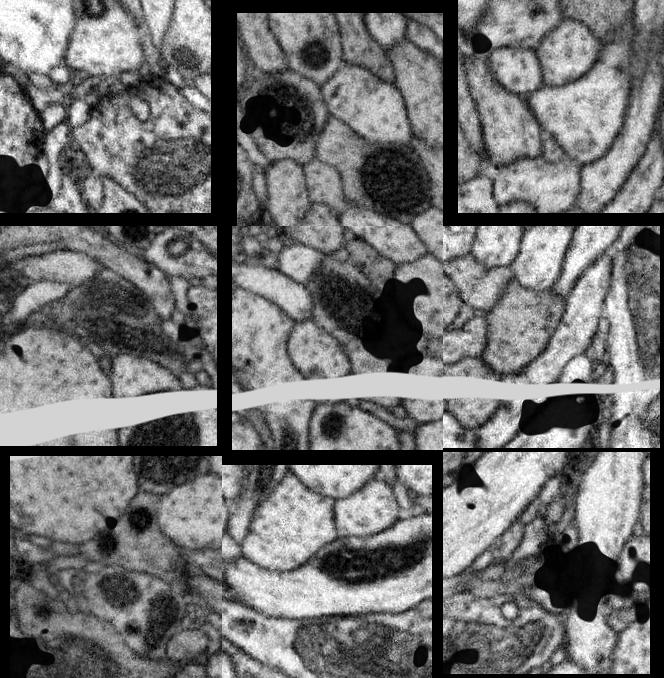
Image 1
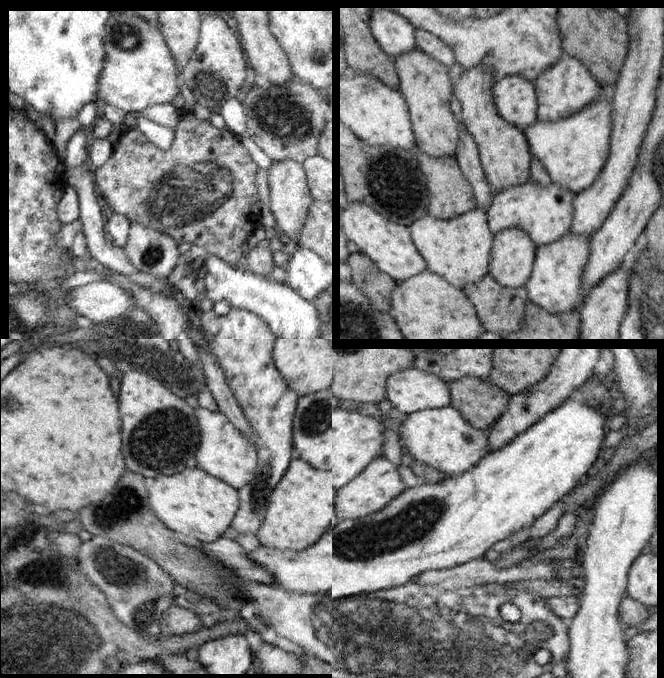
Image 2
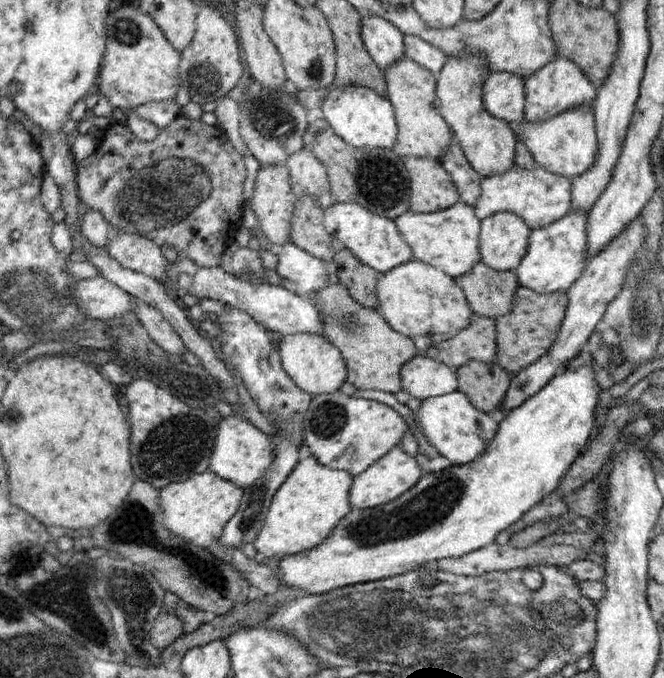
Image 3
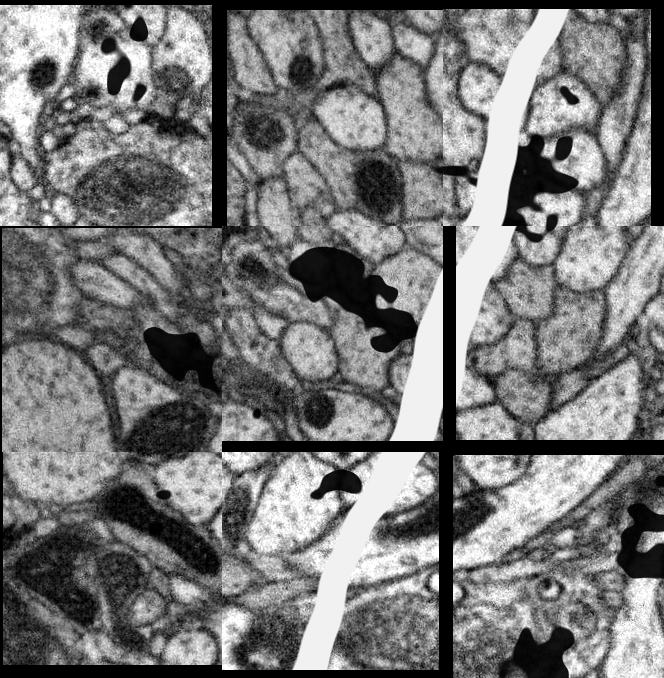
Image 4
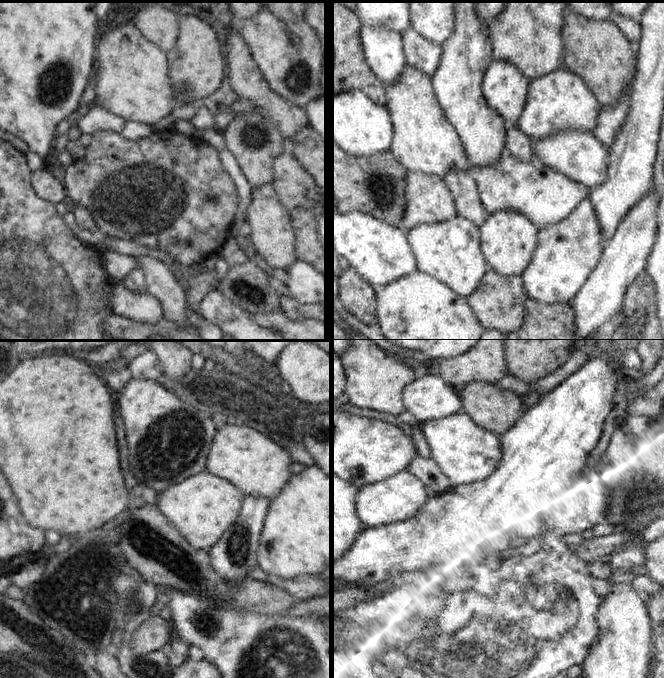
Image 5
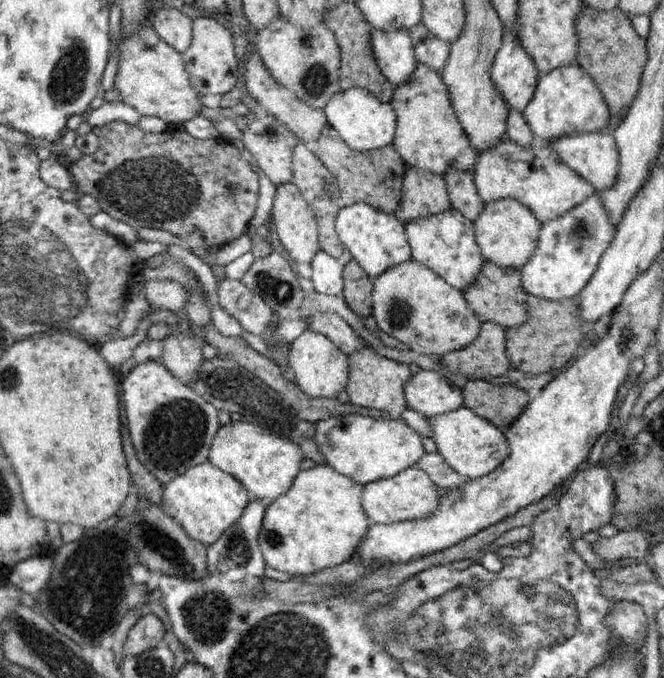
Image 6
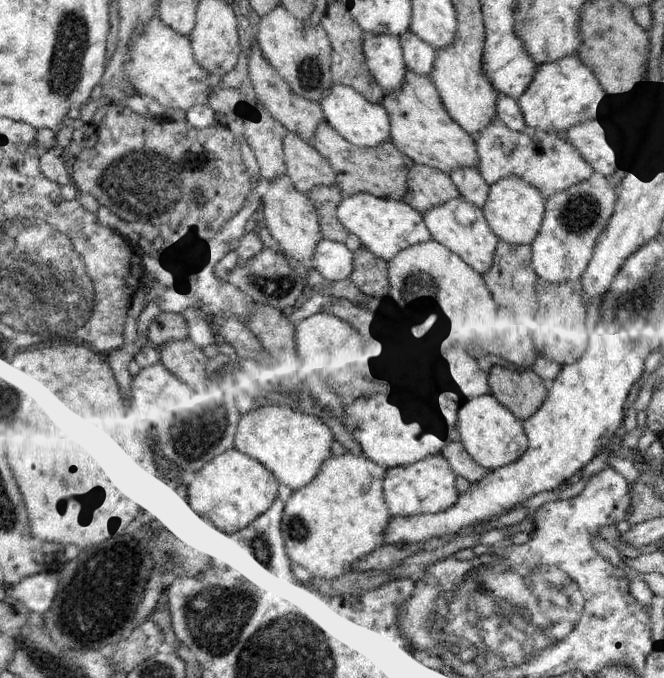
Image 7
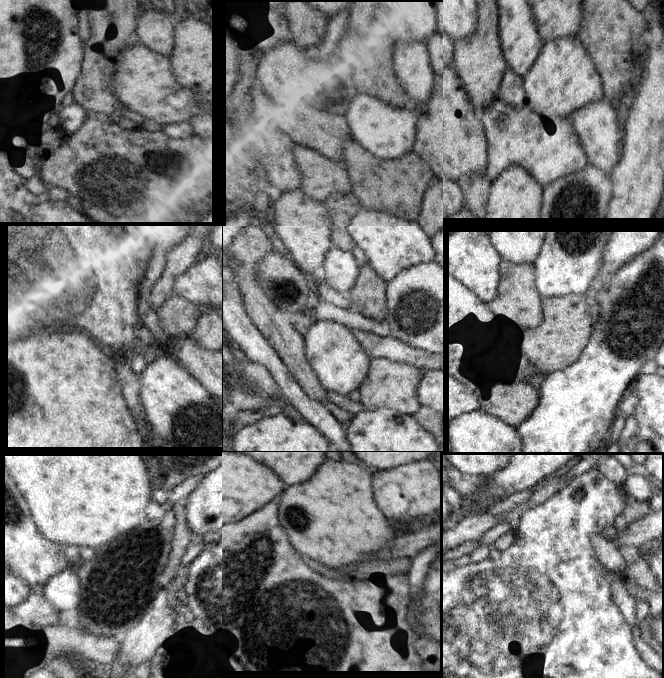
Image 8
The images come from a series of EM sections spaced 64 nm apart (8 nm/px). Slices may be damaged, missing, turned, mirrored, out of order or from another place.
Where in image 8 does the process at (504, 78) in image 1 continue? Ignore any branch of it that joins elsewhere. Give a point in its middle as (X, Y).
(518, 34)

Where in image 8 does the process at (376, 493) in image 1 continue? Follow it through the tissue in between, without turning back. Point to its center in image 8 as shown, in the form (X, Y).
(416, 492)

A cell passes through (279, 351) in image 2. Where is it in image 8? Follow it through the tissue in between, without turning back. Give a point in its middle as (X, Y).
(341, 364)

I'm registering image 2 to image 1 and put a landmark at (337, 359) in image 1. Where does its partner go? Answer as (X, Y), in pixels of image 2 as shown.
(324, 363)

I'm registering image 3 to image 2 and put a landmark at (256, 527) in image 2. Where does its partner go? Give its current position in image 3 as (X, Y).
(252, 526)

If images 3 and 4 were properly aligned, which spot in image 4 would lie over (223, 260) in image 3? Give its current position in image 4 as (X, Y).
(223, 249)

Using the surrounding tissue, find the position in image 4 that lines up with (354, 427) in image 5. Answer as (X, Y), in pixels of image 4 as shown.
(346, 407)

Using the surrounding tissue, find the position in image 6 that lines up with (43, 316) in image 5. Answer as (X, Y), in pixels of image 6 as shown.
(47, 298)

